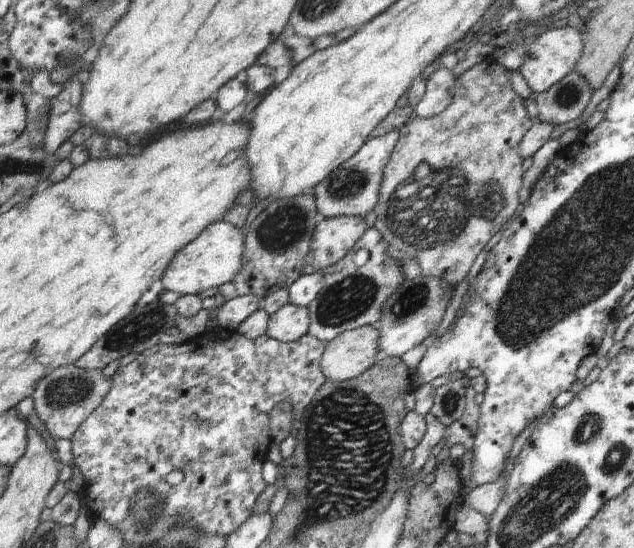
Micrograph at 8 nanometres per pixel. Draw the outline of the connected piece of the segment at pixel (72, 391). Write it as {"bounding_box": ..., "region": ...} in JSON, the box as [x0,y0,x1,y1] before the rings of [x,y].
{"bounding_box":[33,364,112,439],"region":[[[75,364],[58,367],[43,379],[40,379],[33,392],[34,409],[43,425],[47,427],[54,439],[70,437],[77,431],[77,428],[101,405],[104,397],[109,393],[112,386],[112,378],[103,376],[101,370],[88,370],[77,367]]]}

